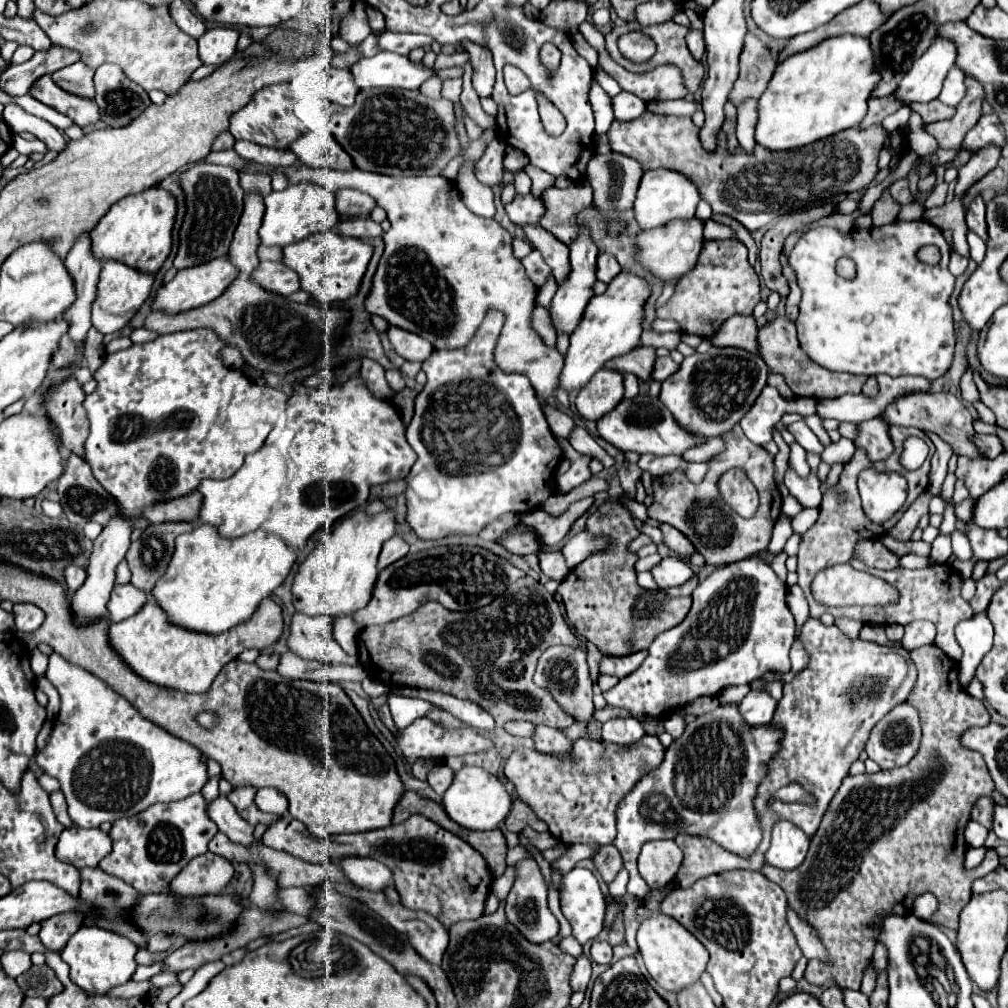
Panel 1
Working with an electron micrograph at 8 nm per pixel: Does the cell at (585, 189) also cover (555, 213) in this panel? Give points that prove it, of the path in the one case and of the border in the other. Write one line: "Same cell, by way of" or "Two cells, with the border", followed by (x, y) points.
Same cell, by way of (571, 207)

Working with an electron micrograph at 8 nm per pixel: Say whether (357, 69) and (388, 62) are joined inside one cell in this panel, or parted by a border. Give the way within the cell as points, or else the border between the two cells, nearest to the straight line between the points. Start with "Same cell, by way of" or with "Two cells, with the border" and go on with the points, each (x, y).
Same cell, by way of (375, 65)

